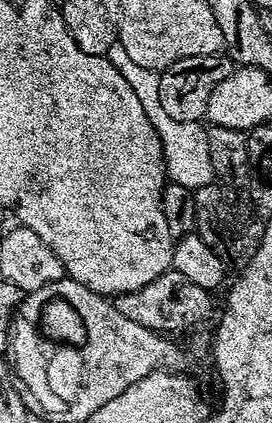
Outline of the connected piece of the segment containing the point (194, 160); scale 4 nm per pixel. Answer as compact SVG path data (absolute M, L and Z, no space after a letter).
M119 41L113 43L105 55L133 88L141 106L145 108L150 123L158 132L162 142L163 160L166 164L167 176L170 181L183 184L194 190L204 187L215 180L215 169L212 166L212 157L209 156L208 129L200 122L183 122L175 120L161 105L160 73L137 64Z

